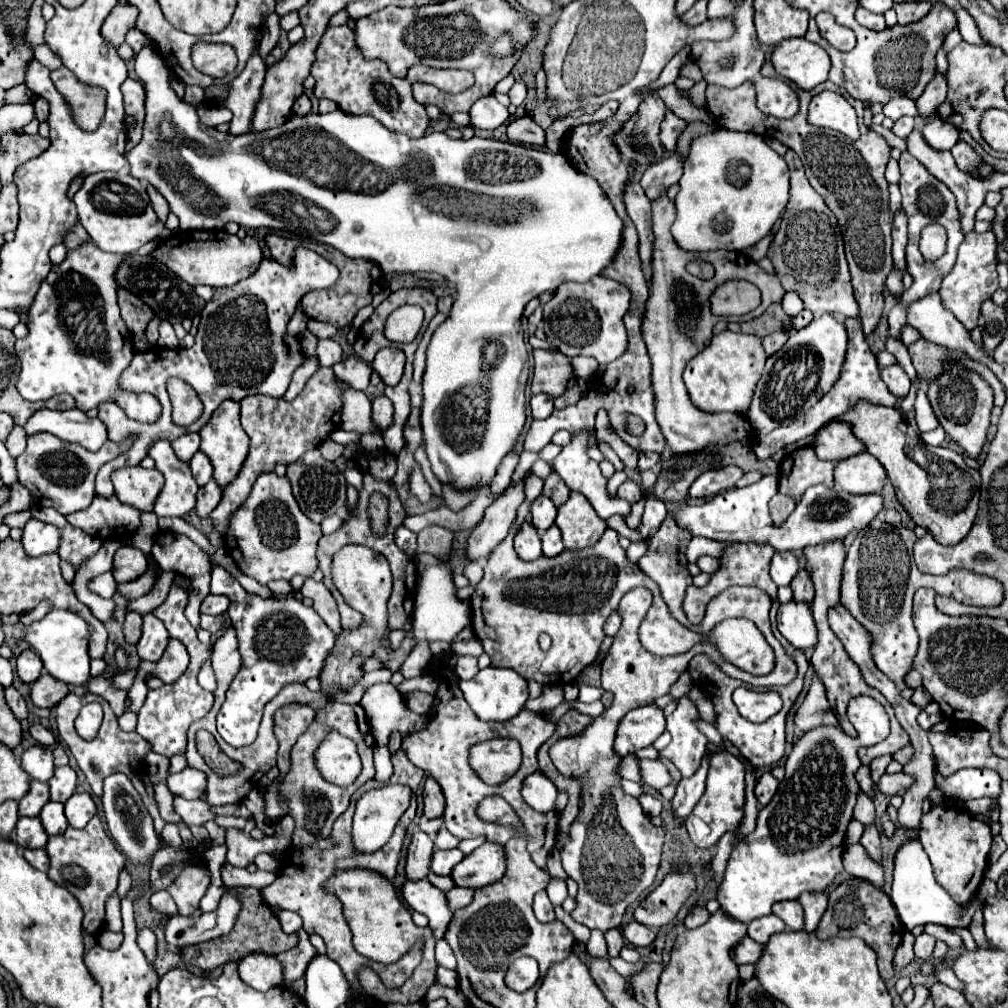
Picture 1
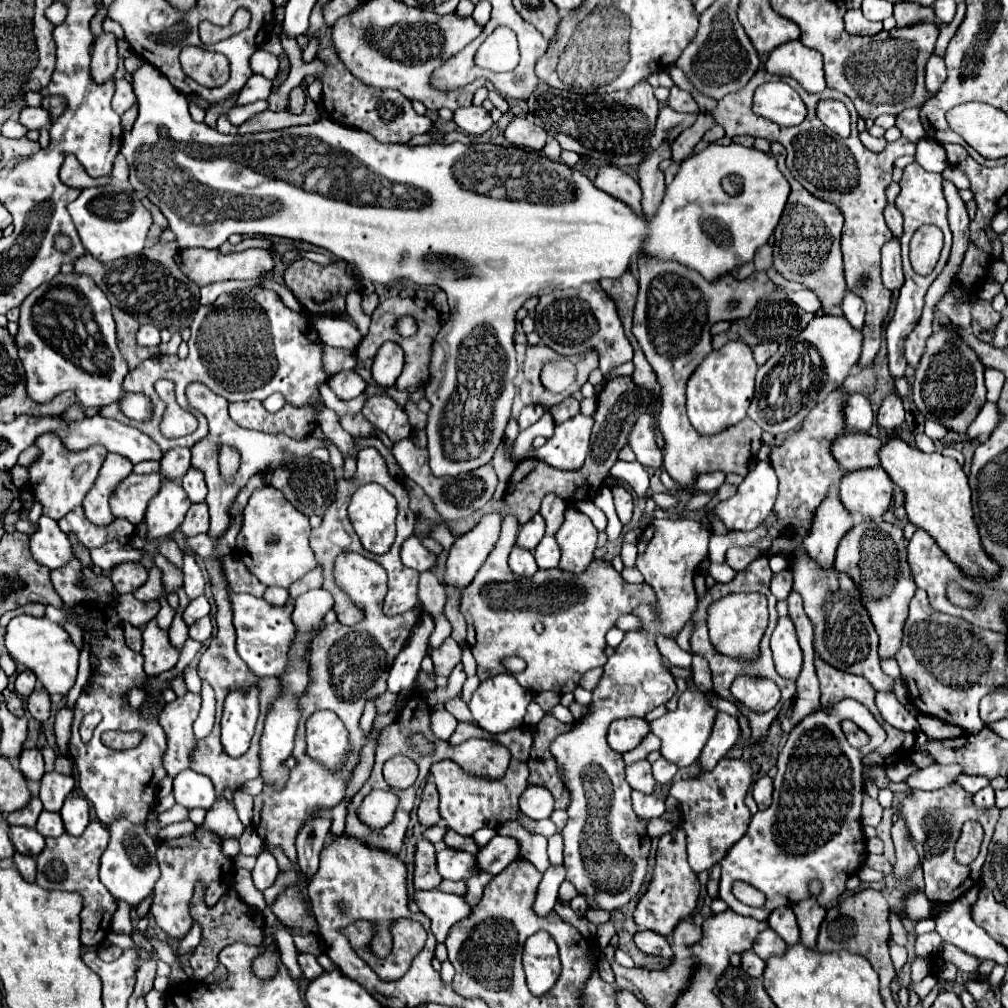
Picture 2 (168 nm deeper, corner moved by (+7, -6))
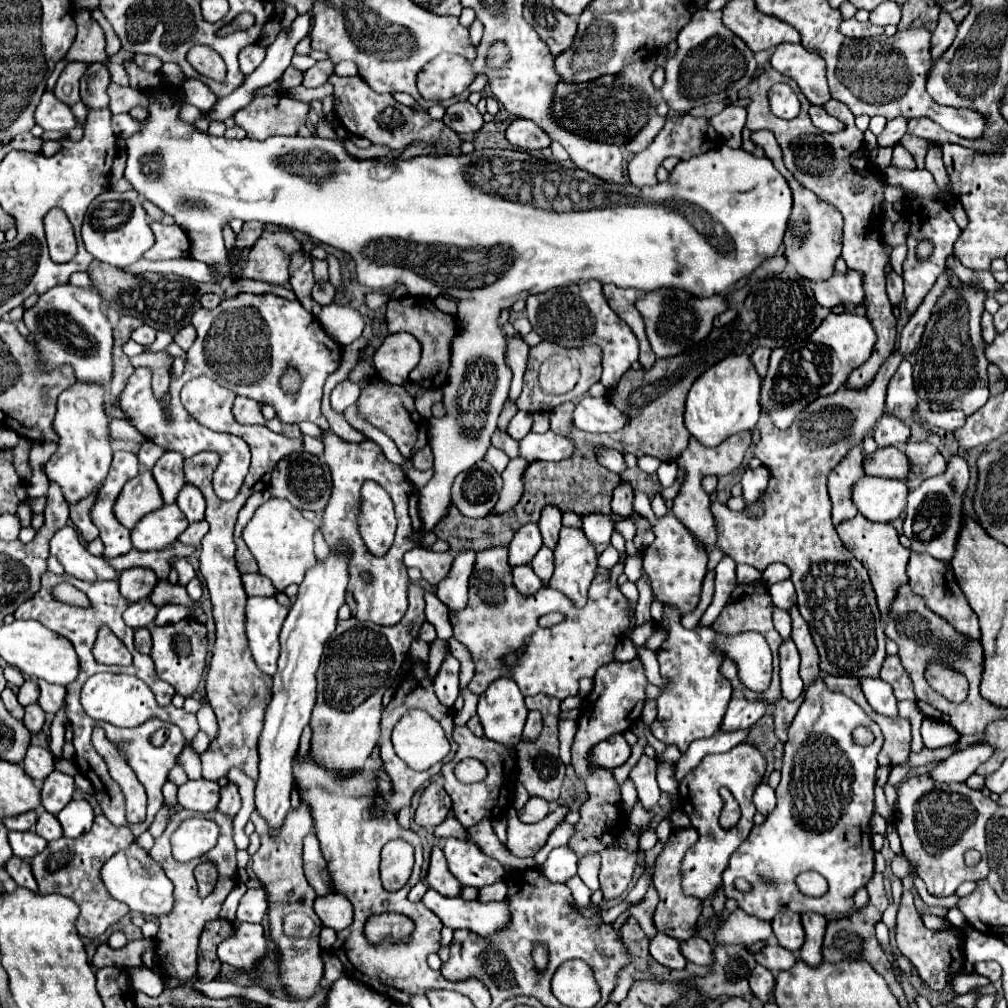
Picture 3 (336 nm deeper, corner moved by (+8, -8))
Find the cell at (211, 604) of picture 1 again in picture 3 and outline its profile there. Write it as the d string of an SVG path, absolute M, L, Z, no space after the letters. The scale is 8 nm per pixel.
M167 604L159 610L157 618L155 618L155 624L157 626L165 626L165 624L175 624L183 618L189 616L189 608L183 608L183 606L177 606L177 604Z

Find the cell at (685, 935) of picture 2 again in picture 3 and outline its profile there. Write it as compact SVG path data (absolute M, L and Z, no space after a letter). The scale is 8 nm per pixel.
M693 936L689 942L683 942L681 944L681 952L693 964L699 964L699 966L713 964L713 950L711 950L711 946L707 944L707 940L703 940L699 936Z

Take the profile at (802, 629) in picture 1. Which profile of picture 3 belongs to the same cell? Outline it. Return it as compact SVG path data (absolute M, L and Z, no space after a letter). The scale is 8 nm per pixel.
M791 640L779 648L781 656L781 696L785 700L797 700L803 692L803 680L799 676L799 652Z

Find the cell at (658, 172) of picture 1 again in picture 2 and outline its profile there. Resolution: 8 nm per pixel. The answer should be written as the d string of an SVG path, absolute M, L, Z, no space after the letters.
M698 114L698 120L696 120L696 124L694 126L690 126L688 130L684 130L674 142L672 142L672 146L670 146L670 150L672 150L672 160L674 162L682 162L682 160L686 160L688 156L692 156L692 150L694 150L694 146L702 140L702 136L704 136L704 132L710 128L710 126L714 126L714 118L710 116L710 114Z

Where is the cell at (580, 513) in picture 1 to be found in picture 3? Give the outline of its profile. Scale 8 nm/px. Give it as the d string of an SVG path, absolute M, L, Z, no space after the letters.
M563 526L559 544L555 548L555 572L547 582L547 586L565 594L577 608L583 608L587 604L587 590L591 586L591 580L595 578L595 572L597 572L597 554L591 542L583 536L583 530Z

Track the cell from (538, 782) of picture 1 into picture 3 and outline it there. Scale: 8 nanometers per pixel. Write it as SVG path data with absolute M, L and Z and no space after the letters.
M529 798L529 802L519 810L519 820L523 820L525 824L535 824L539 820L543 820L543 816L547 816L549 812L549 804L547 800L539 800L539 798Z

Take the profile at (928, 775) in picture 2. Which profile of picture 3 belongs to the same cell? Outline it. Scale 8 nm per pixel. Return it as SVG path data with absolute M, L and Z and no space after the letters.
M975 742L955 754L951 754L947 760L939 762L929 774L935 780L943 782L965 782L979 764L987 762L995 754L995 748L985 742Z

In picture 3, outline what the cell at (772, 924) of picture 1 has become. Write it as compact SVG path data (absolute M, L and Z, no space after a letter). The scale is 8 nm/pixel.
M769 942L761 952L755 954L755 958L757 958L757 962L761 966L765 966L771 972L789 970L797 962L795 954L789 952L789 950L785 950L785 948L781 948L777 942Z

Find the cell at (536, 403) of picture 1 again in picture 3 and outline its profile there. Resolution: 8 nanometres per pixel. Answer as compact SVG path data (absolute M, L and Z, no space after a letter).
M519 410L515 416L513 416L513 420L509 422L509 428L507 428L507 434L511 436L511 438L515 438L515 440L521 440L523 436L527 436L529 432L531 432L531 416L527 414L527 412L523 412L523 410Z

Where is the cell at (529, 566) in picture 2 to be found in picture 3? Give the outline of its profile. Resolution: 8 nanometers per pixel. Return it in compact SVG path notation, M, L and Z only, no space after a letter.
M531 566L515 568L513 570L513 584L521 596L533 596L543 586L543 582L535 576L535 572L531 572Z

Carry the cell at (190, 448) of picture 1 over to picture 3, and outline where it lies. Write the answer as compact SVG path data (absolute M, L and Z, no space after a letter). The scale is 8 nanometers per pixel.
M165 452L161 460L153 466L153 476L161 490L163 502L173 504L179 490L185 486L183 478L183 456L179 452Z

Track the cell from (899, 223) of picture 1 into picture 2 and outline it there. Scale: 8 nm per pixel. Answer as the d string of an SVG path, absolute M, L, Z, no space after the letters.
M892 238L882 246L882 282L888 290L898 290L904 284L898 238Z

